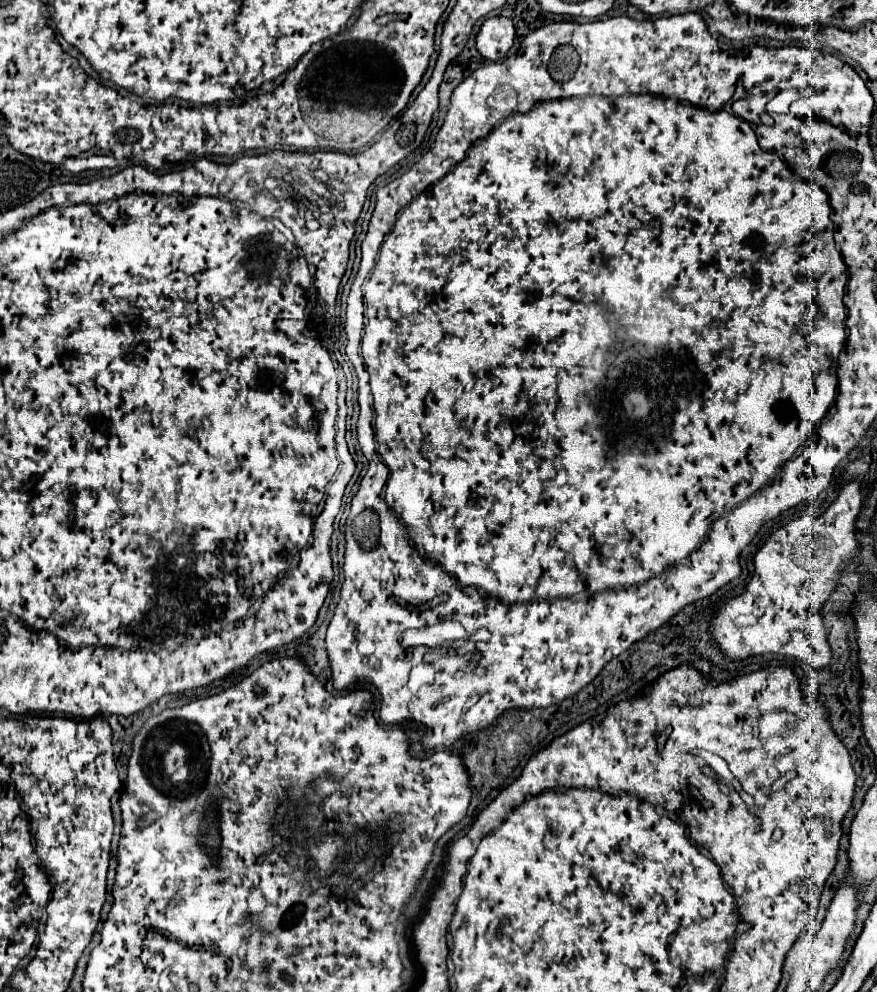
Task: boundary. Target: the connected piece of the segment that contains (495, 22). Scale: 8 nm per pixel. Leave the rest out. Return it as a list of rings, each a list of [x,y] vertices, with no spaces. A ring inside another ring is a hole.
[[[493,16],[487,18],[477,34],[477,50],[483,58],[501,62],[515,40],[515,26],[509,18]]]

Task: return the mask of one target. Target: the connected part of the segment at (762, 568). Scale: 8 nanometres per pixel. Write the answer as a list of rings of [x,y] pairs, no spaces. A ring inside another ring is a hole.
[[[853,480],[825,514],[819,518],[803,514],[769,536],[755,554],[755,576],[747,584],[747,590],[723,604],[719,616],[713,620],[713,638],[725,656],[743,660],[769,652],[801,658],[813,670],[829,664],[831,650],[819,612],[835,590],[843,564],[847,564],[859,548],[855,540],[855,518],[859,508],[859,480]]]

